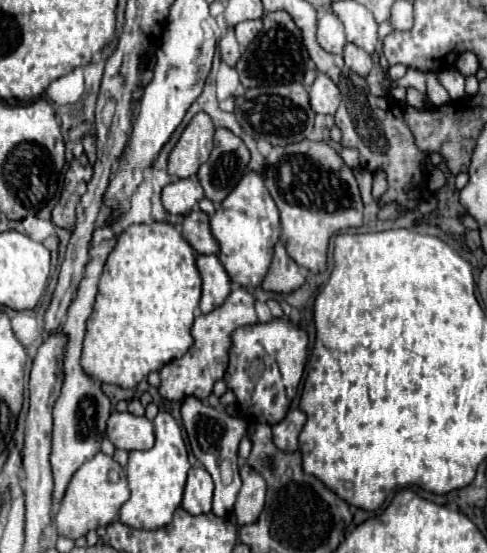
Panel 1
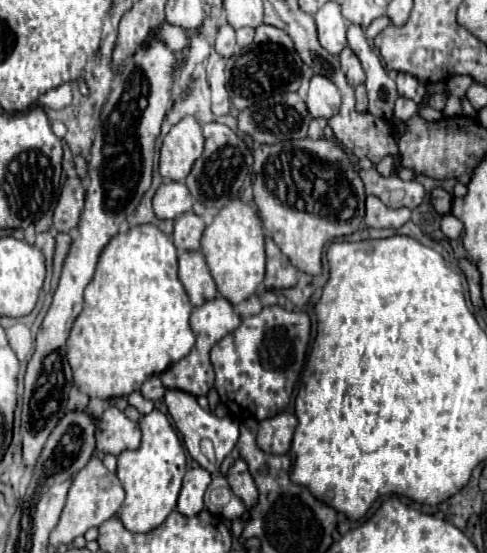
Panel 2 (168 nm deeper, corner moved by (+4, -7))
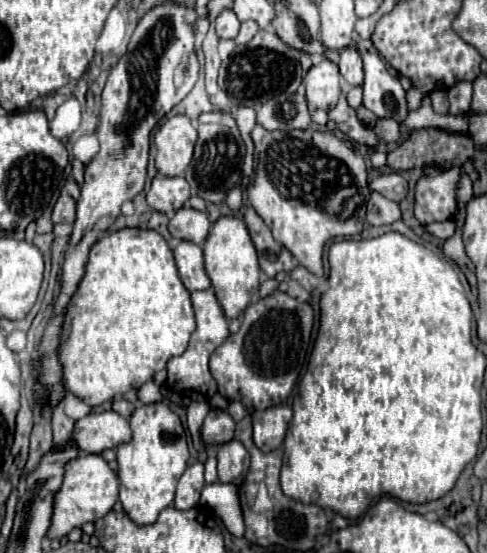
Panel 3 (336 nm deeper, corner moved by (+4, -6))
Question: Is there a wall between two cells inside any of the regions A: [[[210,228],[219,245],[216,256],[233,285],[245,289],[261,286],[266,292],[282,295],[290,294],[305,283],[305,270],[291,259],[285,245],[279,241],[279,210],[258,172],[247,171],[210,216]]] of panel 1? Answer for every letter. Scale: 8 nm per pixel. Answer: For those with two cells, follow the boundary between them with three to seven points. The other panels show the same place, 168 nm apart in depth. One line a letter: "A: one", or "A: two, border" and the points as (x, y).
A: two, border (278, 241), (274, 244), (270, 264), (260, 285)

